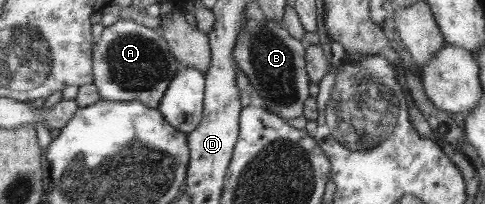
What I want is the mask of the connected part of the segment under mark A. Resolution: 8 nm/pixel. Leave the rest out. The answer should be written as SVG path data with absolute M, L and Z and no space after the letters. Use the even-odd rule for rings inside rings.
M118 19L106 26L94 46L95 84L102 100L140 101L146 107L157 109L170 81L181 65L176 63L165 39L149 27L130 19Z

